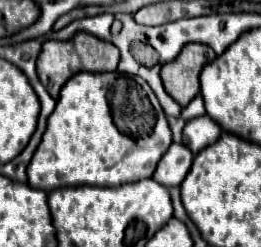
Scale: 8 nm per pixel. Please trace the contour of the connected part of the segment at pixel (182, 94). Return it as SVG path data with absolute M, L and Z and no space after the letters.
M191 43L179 53L173 63L161 67L161 81L165 85L165 91L181 107L189 105L189 101L199 93L199 73L205 65L205 47L199 43Z

